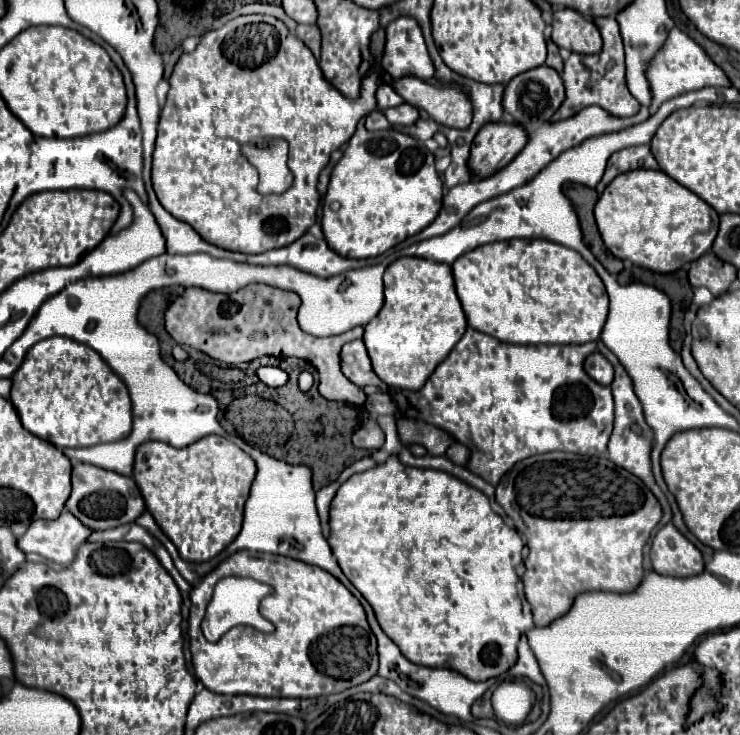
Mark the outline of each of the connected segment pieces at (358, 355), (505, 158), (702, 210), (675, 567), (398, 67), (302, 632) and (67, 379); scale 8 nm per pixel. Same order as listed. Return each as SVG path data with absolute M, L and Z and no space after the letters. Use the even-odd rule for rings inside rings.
M363 340L347 342L341 350L341 372L355 384L355 386L381 386L385 390L385 384L373 374L367 350Z
M511 122L485 124L473 144L469 156L469 172L475 178L489 178L505 168L527 144L527 132Z
M631 170L619 174L599 196L595 204L595 220L601 232L605 246L621 260L631 260L635 266L653 270L653 272L675 272L683 264L697 260L703 252L711 248L711 240L715 240L715 228L719 228L719 214L705 204L691 190L683 188L679 182L669 178L661 170Z
M673 524L655 534L649 556L653 570L663 576L695 576L705 566L701 552Z
M401 16L393 20L387 26L387 42L385 42L385 52L381 58L381 66L385 68L385 60L401 56L403 60L395 60L387 72L397 80L403 76L417 76L421 80L429 80L433 76L433 62L429 58L423 34L419 24L409 18Z
M239 550L225 558L191 590L191 604L187 634L193 670L201 684L211 692L317 698L359 686L377 674L377 640L359 600L339 584L335 576L301 560ZM227 576L255 578L273 588L261 602L261 614L273 622L275 632L263 634L252 627L236 626L223 636L223 640L205 640L199 624L217 580Z
M45 338L29 348L25 362L13 374L11 402L21 418L21 424L41 440L57 448L83 448L103 442L115 442L131 432L131 400L123 380L107 366L107 362L89 346L71 338Z

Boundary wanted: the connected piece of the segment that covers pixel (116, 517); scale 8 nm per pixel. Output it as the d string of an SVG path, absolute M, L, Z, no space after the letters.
M75 464L71 474L71 484L73 484L73 490L69 500L65 502L65 508L91 530L107 530L107 528L117 528L117 526L135 522L145 510L143 496L135 480L129 476L103 470L93 464Z

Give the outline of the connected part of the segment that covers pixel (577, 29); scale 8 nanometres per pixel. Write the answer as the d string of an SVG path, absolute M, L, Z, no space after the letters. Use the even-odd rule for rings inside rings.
M571 8L553 12L551 26L551 38L559 48L567 48L579 54L597 54L603 46L597 26Z

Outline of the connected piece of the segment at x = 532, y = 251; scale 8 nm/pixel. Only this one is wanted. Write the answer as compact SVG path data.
M507 240L479 246L455 260L453 278L471 328L509 344L583 344L597 340L607 320L609 298L597 272L579 252L549 240Z

